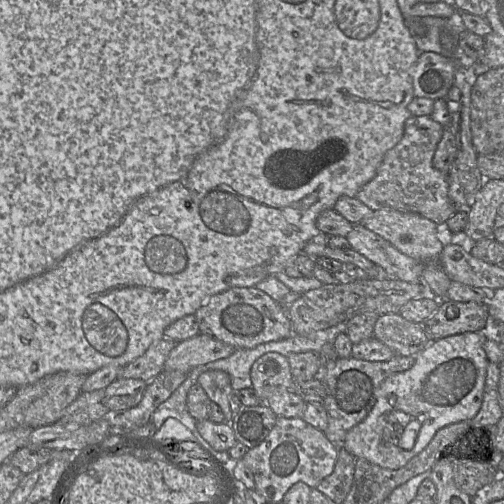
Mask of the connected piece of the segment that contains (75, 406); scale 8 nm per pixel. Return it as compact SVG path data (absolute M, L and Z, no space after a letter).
M104 389L80 393L57 421L61 424L89 425L104 417L109 411L102 403Z

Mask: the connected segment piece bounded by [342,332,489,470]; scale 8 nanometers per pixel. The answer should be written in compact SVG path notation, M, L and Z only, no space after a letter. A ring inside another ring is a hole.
M465 332L433 340L415 356L415 363L410 369L393 374L383 381L372 410L348 431L342 447L355 458L366 459L382 468L399 469L423 451L438 430L475 417L482 404L489 364L483 348L486 338L485 332Z

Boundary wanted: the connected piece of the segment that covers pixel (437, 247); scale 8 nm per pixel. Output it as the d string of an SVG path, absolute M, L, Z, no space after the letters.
M394 209L374 211L372 215L365 218L361 224L368 231L388 241L401 253L424 264L422 278L436 294L436 300L441 302L446 298L451 279L438 261L443 249L443 245L437 237L438 225L416 213L402 212Z

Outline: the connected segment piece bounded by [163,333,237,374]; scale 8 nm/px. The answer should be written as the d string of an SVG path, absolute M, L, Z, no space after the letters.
M199 333L175 345L164 363L163 370L189 374L193 368L227 358L236 350L210 335Z

